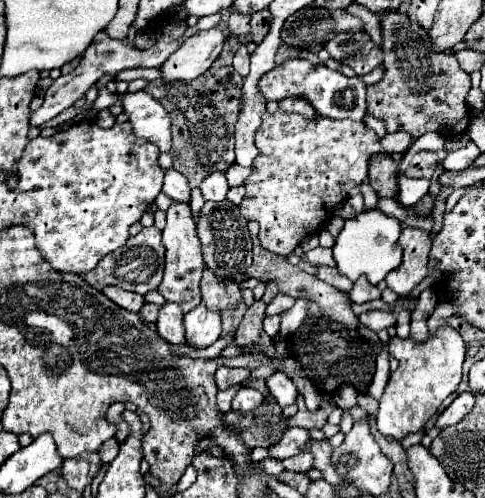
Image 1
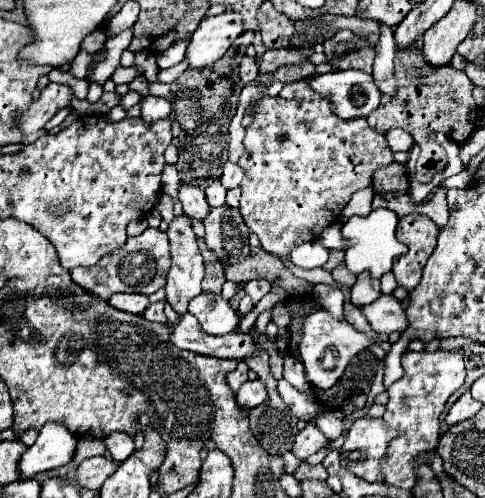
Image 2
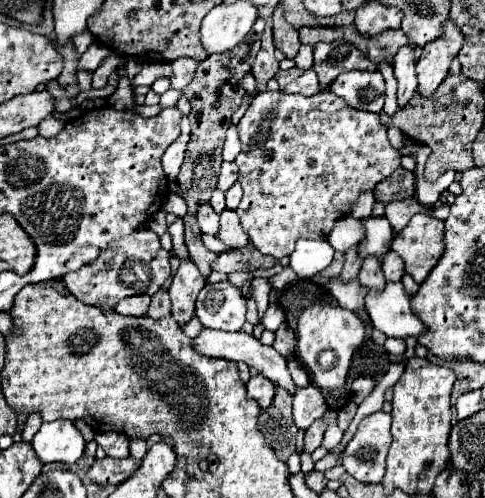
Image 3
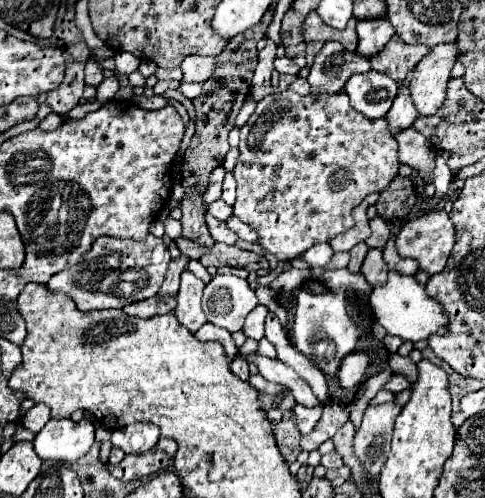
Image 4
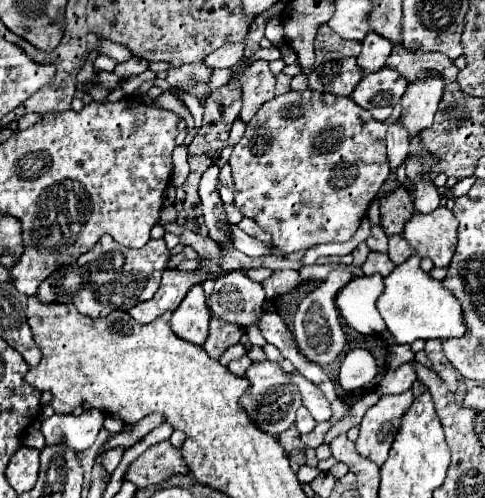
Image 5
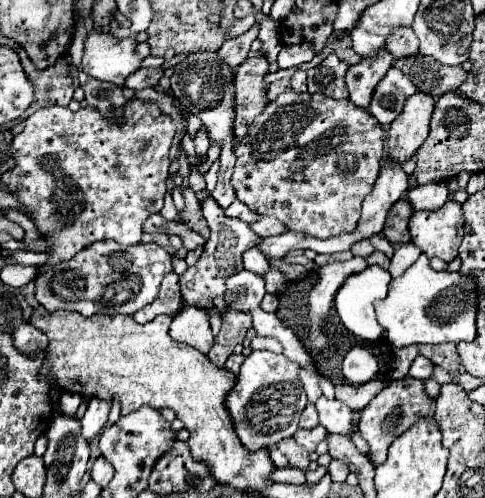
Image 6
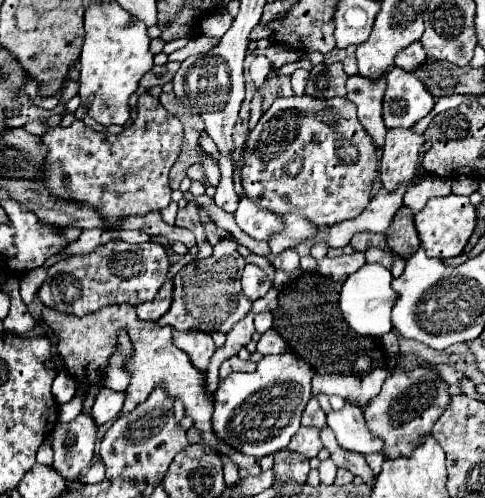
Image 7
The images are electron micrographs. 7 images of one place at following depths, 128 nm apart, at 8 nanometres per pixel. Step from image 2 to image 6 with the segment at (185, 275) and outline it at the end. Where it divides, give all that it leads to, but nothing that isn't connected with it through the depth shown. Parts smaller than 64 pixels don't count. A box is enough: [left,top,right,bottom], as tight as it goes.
[170,308,214,354]

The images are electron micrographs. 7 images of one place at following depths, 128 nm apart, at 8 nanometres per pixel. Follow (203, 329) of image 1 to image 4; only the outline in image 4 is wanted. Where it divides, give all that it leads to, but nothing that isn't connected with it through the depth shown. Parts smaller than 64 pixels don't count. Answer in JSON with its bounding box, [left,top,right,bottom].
[202,276,258,332]

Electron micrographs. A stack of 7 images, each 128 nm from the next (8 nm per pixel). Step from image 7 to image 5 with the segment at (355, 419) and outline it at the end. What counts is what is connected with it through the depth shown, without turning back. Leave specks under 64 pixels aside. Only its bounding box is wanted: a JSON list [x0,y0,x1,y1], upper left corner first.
[292,374,332,422]

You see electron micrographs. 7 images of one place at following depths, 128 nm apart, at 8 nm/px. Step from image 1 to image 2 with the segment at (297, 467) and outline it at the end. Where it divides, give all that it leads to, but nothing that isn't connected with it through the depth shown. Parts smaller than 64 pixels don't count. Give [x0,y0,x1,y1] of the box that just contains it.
[294,462,328,480]

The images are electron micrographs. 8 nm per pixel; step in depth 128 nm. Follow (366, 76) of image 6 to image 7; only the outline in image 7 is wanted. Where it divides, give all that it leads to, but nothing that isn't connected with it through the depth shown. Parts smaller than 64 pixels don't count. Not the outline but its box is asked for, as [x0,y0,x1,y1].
[346,76,386,148]

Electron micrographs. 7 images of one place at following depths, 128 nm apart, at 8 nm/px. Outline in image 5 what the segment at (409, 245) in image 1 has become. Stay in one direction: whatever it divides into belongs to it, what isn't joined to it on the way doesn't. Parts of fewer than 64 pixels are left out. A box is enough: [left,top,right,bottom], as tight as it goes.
[404,206,458,268]

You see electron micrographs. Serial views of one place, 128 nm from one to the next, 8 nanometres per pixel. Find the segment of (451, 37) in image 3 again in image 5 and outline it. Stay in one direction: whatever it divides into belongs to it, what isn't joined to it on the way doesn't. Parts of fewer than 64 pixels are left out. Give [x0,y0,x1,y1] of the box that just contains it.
[400,76,444,138]

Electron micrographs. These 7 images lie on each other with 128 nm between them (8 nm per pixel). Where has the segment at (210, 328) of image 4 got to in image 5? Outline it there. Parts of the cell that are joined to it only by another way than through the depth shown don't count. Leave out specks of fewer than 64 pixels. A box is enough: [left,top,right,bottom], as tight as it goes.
[219,343,246,366]

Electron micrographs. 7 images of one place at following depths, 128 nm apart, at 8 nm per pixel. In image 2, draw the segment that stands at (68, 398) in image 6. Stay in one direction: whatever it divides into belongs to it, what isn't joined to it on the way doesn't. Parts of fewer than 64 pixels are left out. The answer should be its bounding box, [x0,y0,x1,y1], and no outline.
[20,422,78,478]

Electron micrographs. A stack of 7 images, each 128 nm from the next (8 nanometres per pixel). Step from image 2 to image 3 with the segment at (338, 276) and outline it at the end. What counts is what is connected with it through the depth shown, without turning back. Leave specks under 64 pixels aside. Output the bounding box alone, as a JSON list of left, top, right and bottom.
[340,246,362,280]

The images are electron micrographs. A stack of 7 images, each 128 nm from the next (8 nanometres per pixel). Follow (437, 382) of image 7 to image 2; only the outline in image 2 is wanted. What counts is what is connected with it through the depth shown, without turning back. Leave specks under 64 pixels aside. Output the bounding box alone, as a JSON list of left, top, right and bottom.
[340,418,396,482]

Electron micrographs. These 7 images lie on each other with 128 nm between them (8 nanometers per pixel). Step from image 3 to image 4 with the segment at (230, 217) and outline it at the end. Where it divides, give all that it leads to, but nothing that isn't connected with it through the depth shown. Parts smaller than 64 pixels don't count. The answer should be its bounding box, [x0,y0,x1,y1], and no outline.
[226,216,258,242]

